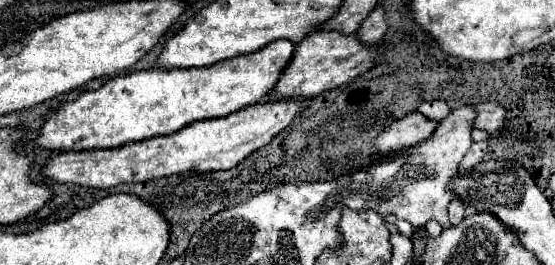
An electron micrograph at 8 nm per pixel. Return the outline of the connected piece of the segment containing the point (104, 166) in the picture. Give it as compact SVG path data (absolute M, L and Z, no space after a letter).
M298 99L256 103L246 109L234 111L226 117L196 121L172 135L152 137L116 149L60 153L42 167L40 175L56 183L68 183L68 185L74 183L74 185L84 185L94 189L112 189L120 183L150 181L150 179L160 179L184 171L210 173L216 169L230 169L234 167L234 163L240 163L258 147L268 145L276 133L280 133L300 115L300 111L302 105Z

